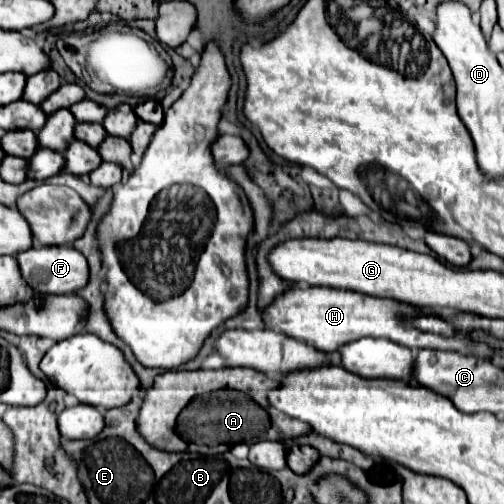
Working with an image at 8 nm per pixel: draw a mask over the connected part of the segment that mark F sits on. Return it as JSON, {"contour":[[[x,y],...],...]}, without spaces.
{"contour":[[[34,239],[32,249],[20,253],[16,259],[20,263],[26,283],[42,295],[76,293],[80,287],[84,287],[88,283],[88,275],[90,275],[88,261],[80,251],[76,251],[74,243],[68,247],[66,245],[42,245],[40,241]]]}

